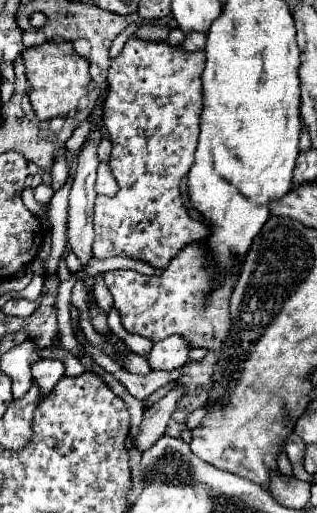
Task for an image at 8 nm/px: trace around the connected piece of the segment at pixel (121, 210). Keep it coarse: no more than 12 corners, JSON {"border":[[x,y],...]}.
{"border":[[128,37],[108,69],[114,197],[98,259],[164,269],[184,207],[206,53]]}

